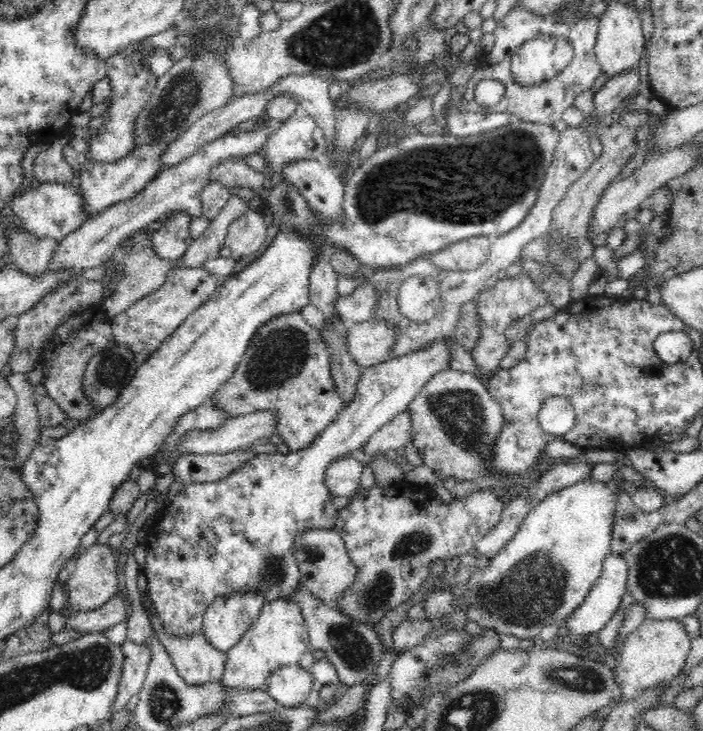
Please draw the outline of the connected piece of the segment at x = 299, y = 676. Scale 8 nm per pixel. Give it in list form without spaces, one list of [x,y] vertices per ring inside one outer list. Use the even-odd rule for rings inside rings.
[[[296,664],[280,666],[268,674],[266,690],[278,704],[286,708],[296,708],[305,704],[308,694],[315,687],[310,672]]]

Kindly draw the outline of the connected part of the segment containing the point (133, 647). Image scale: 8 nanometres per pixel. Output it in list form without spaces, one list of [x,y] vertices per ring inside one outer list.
[[[126,639],[121,647],[125,661],[118,692],[111,706],[114,713],[125,708],[128,700],[140,692],[151,661],[150,644],[136,644]]]

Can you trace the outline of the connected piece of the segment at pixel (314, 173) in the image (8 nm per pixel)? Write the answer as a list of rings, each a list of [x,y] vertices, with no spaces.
[[[328,161],[290,162],[284,166],[282,176],[300,189],[310,208],[333,222],[342,220],[345,183]]]

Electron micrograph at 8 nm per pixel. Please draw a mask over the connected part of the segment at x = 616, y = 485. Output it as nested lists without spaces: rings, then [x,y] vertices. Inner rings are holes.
[[[613,476],[606,482],[594,481],[592,479],[578,481],[573,485],[547,495],[524,517],[516,534],[514,534],[514,536],[512,536],[512,538],[504,545],[504,548],[489,558],[489,565],[484,569],[476,568],[476,572],[474,572],[470,580],[466,582],[466,586],[454,586],[452,578],[450,579],[448,586],[440,587],[439,582],[437,582],[438,576],[434,579],[432,586],[430,586],[428,590],[424,590],[424,595],[421,594],[422,600],[420,600],[420,602],[422,602],[424,616],[426,616],[425,618],[427,620],[436,620],[436,618],[440,618],[440,616],[445,616],[446,620],[449,620],[450,614],[456,612],[456,609],[454,608],[465,608],[465,606],[468,606],[467,615],[472,622],[477,622],[484,628],[494,629],[499,634],[512,634],[512,636],[516,636],[516,638],[519,639],[534,639],[540,634],[540,631],[544,626],[554,624],[557,620],[565,620],[572,614],[572,612],[575,612],[576,608],[578,608],[584,600],[586,600],[586,596],[588,596],[590,589],[600,579],[604,558],[612,554],[610,543],[615,517],[615,498],[620,491],[629,491],[629,493],[631,493],[632,490],[626,488],[621,480],[617,480],[617,478]],[[457,588],[461,589],[462,594],[458,595],[458,593],[456,593]]]

